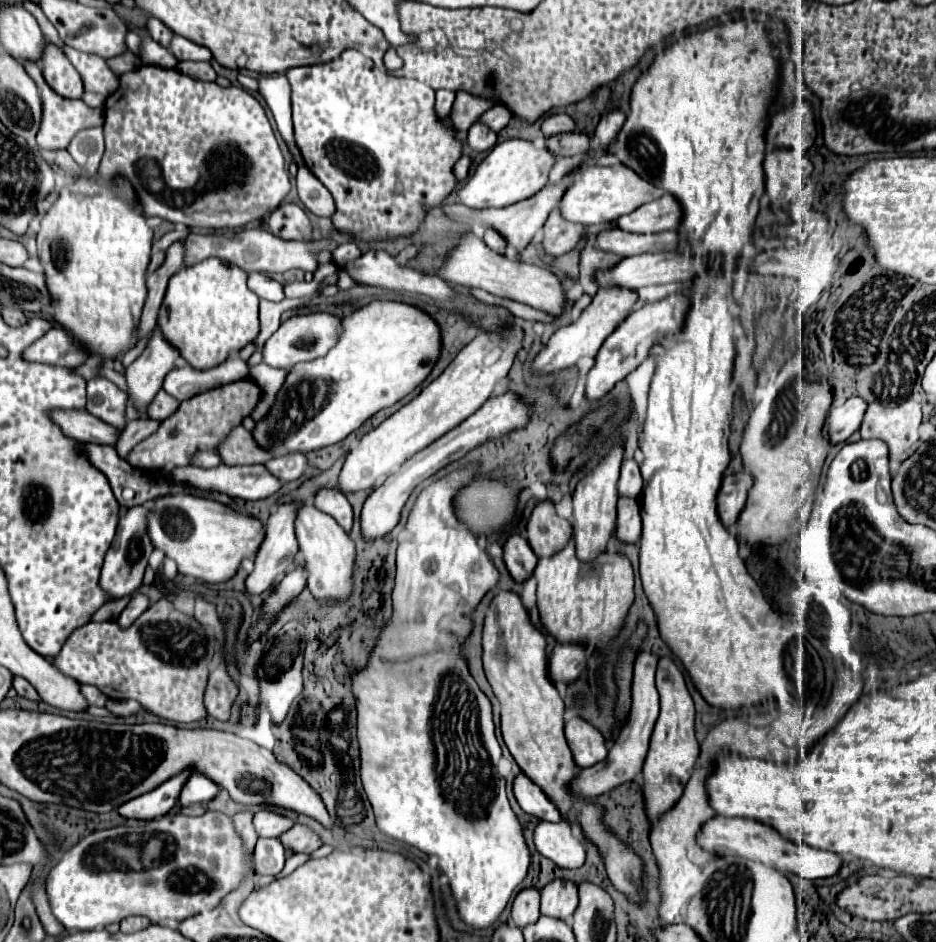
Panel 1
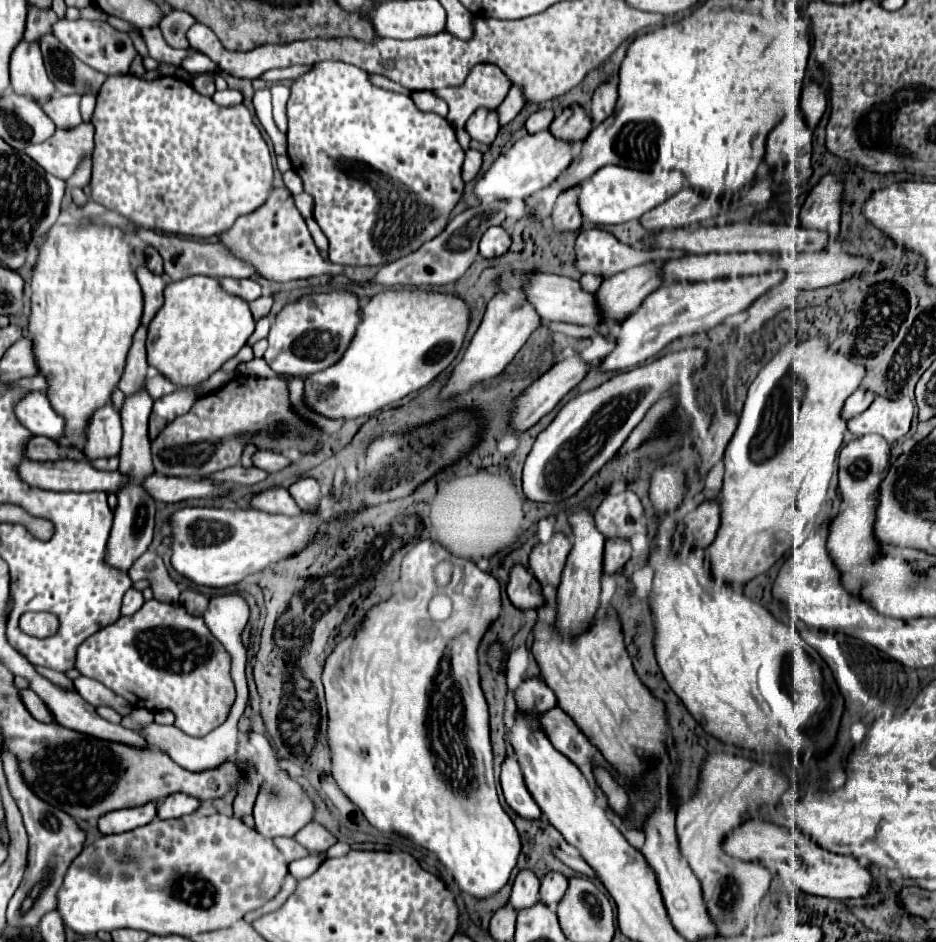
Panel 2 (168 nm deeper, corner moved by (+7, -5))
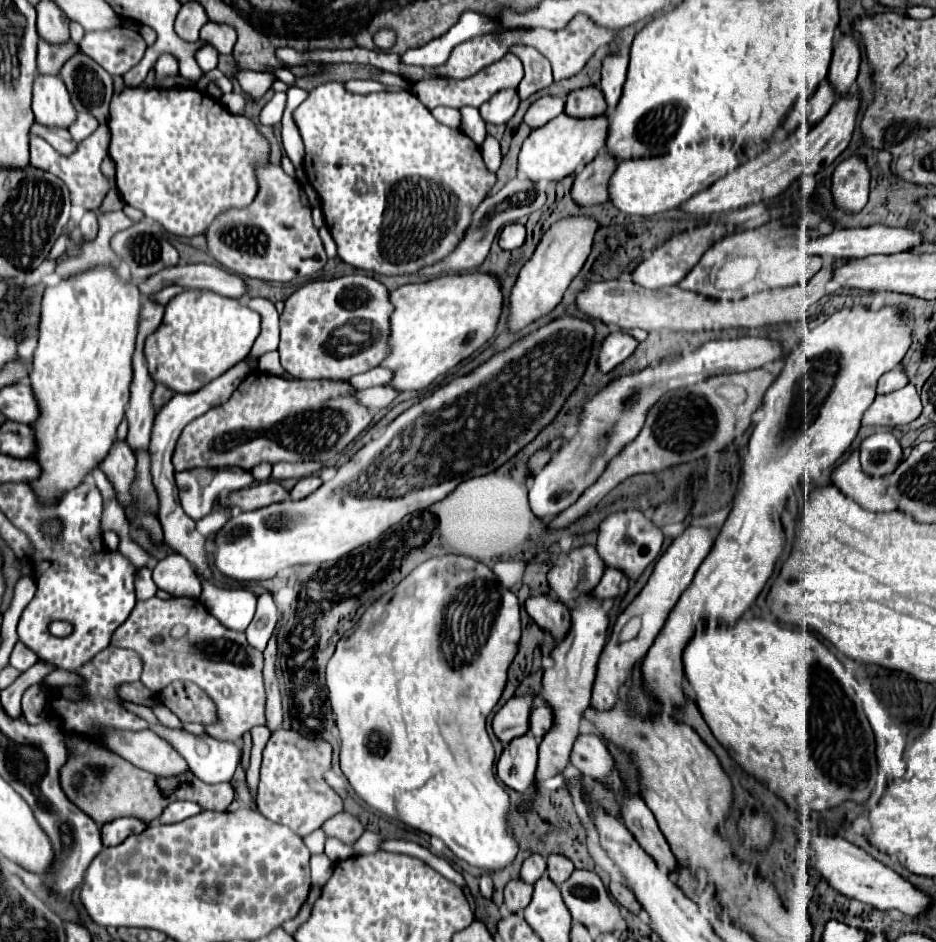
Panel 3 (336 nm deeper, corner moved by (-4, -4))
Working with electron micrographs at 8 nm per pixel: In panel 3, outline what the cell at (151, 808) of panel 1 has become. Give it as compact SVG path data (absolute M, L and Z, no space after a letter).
M117 819L113 823L107 823L101 827L101 839L103 839L103 845L105 847L111 847L111 845L119 845L123 843L129 835L137 835L141 831L145 831L145 823L141 823L139 819Z

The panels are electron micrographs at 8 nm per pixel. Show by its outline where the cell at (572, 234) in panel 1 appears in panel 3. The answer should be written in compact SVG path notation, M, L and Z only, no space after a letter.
M601 151L591 163L587 163L587 167L575 177L571 195L579 205L597 205L597 203L605 203L609 199L607 195L607 183L611 179L611 175L615 173L617 167L617 159L611 159L611 155L607 155L605 151Z

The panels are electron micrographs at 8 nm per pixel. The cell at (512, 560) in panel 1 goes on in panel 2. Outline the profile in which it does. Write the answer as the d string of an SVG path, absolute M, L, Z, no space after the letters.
M514 564L512 566L506 592L508 592L508 598L512 600L512 604L516 608L522 608L522 610L538 608L540 604L544 604L540 582L522 564Z

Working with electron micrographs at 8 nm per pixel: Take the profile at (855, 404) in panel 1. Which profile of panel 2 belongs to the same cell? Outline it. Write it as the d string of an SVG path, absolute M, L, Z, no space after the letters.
M858 388L858 390L846 400L846 404L844 404L844 408L842 408L844 420L848 422L850 418L854 418L854 416L858 416L860 412L864 412L864 410L872 404L872 400L874 400L874 394L872 394L872 392L866 392L866 390Z

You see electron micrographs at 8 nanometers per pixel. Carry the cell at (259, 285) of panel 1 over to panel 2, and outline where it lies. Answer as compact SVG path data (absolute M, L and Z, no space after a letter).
M218 278L222 288L228 290L230 294L236 294L240 298L244 298L246 302L256 300L262 294L262 286L256 280L236 280L236 278Z

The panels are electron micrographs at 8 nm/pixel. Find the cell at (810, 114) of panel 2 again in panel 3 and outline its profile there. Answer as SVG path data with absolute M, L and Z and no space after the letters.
M841 35L839 43L833 51L833 61L829 67L829 83L839 91L841 95L847 95L851 85L857 79L861 65L861 47L859 41L853 35Z

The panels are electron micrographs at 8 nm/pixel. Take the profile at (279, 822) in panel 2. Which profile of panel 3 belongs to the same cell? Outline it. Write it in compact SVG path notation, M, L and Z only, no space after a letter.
M277 729L263 749L261 781L257 789L259 813L287 825L297 835L307 837L327 819L343 811L343 799L327 785L325 773L331 769L333 749L323 737L299 735L297 731Z

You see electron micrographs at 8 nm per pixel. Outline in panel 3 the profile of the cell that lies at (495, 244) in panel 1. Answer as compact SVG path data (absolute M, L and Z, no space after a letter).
M513 223L513 225L503 227L503 231L499 233L499 245L501 245L501 249L507 249L507 251L517 249L517 247L523 245L523 241L525 241L525 227L523 225Z

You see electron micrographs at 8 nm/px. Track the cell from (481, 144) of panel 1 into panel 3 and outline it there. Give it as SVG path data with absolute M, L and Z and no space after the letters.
M499 91L499 95L493 95L487 103L483 103L479 111L487 123L501 125L501 123L507 123L515 115L519 101L521 99L517 91Z

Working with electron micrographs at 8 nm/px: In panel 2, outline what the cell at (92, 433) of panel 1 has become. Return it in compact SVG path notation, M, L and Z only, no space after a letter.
M42 392L28 394L16 406L18 420L36 436L46 436L52 440L66 440L66 420L56 414L50 400Z

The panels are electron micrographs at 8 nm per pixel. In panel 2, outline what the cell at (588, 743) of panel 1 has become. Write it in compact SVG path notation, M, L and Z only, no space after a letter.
M552 708L540 714L540 726L558 752L568 756L578 768L590 764L592 744L588 736L576 726L576 722L560 708Z

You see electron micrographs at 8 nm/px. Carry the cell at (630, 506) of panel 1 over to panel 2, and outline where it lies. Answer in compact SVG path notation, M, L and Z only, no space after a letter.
M622 538L606 540L606 546L604 546L604 570L608 574L614 574L616 570L620 570L628 562L630 552L632 552L632 546L630 546L628 540L622 540Z

